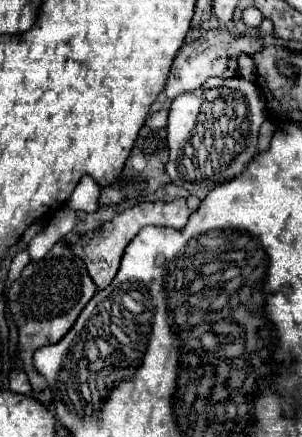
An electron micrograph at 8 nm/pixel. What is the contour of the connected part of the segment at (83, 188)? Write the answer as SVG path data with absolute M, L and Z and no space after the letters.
M82 177L80 183L76 185L70 201L68 201L68 207L74 209L74 211L86 211L86 213L94 213L100 209L100 187L96 185L96 181L92 177Z

